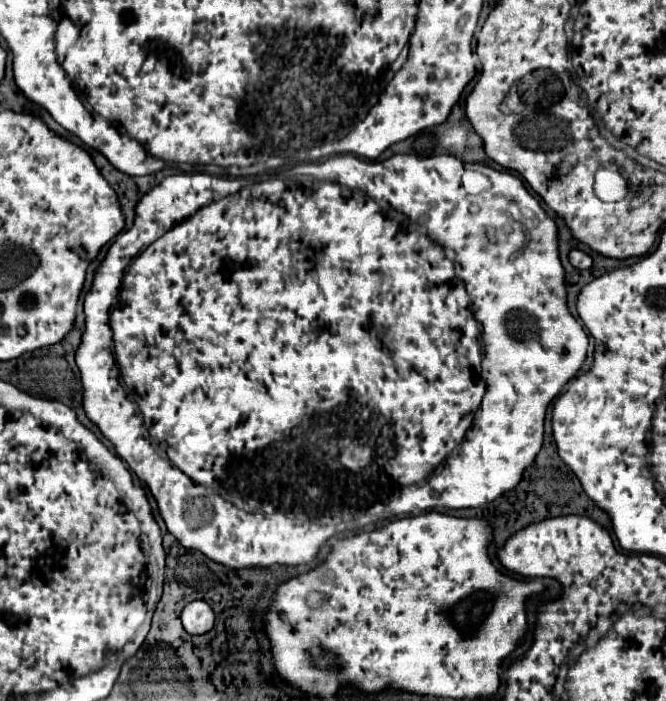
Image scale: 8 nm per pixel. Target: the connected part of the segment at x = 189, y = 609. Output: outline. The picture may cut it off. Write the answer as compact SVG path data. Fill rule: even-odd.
M195 600L195 602L189 602L185 608L183 608L183 614L181 614L181 620L183 620L183 626L187 632L193 632L193 634L205 634L213 629L215 624L215 614L207 602L203 600Z

